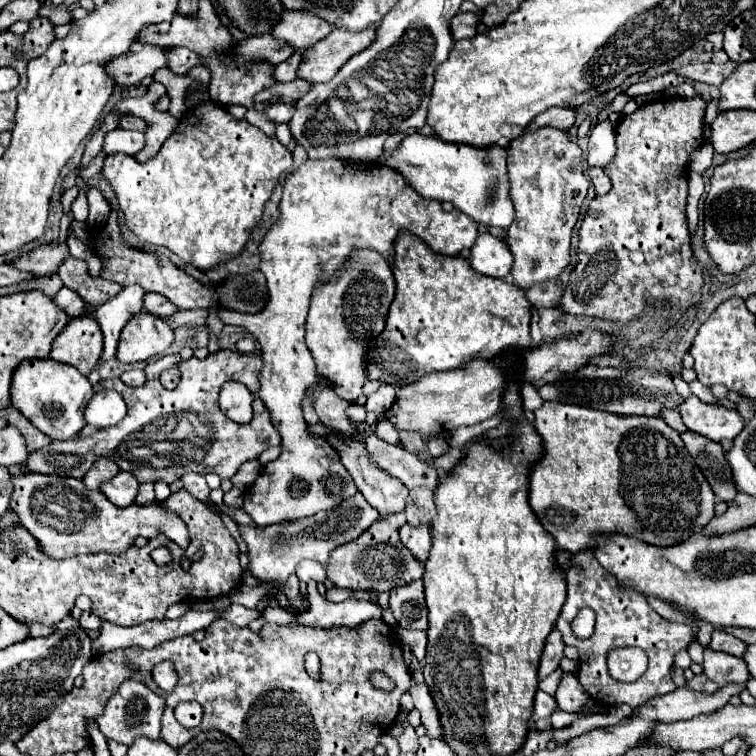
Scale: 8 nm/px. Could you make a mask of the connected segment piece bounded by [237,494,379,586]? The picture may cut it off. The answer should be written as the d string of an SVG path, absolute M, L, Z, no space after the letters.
M355 494L353 498L343 500L339 506L319 512L305 520L293 520L293 522L281 522L265 528L255 526L241 526L237 524L241 532L241 540L247 544L247 556L249 566L247 572L259 582L259 584L285 584L287 578L295 572L295 566L305 560L317 560L327 562L331 552L351 540L355 540L361 532L365 532L375 520L379 520L379 512L365 502L361 494Z

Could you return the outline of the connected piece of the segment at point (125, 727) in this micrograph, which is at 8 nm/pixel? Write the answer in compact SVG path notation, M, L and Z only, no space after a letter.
M125 680L117 692L107 700L107 706L103 714L95 718L99 730L103 732L105 738L115 740L119 744L131 746L137 736L147 736L147 738L159 738L159 722L163 714L163 698L151 692L143 682L137 680Z

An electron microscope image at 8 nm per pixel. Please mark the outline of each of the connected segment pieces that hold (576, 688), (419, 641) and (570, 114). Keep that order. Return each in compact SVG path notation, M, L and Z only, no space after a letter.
M563 672L557 692L555 692L555 700L561 710L573 712L573 710L579 710L579 706L583 706L583 702L589 700L589 694L583 690L583 686L579 684L575 674Z
M397 628L397 636L399 636L399 640L401 640L403 644L411 646L413 656L415 656L419 662L423 662L423 658L425 658L425 646L427 646L427 636L425 636L425 632L421 632L421 630Z
M551 108L539 116L533 118L533 122L525 128L527 132L535 132L543 126L551 126L555 130L567 130L569 126L575 124L575 110L559 110L559 108Z

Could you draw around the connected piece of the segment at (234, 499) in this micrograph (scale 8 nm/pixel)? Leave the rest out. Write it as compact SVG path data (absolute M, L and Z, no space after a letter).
M231 488L229 492L225 492L223 496L223 502L231 508L241 508L241 502L243 502L243 492L237 490L237 488Z

